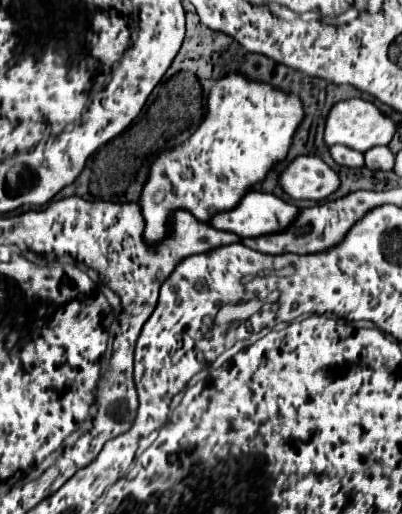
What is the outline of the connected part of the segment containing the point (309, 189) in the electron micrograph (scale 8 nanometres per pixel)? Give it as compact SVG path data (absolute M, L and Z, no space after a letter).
M298 156L282 172L280 184L294 200L320 202L338 190L340 176L318 156Z

